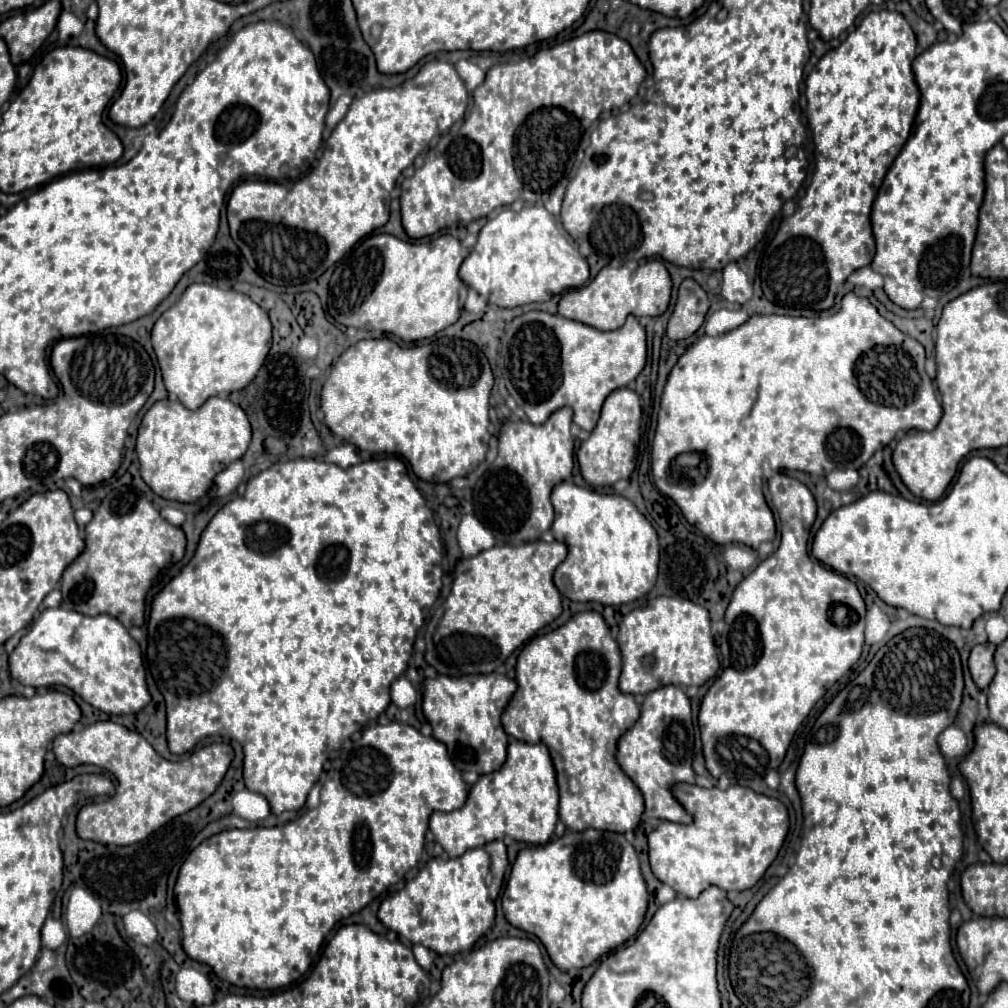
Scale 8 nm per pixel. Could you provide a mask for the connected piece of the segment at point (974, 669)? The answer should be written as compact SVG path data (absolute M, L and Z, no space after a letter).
M986 643L986 645L976 645L970 653L970 673L974 683L978 685L978 689L986 691L990 681L996 675L996 665L994 665L994 653L996 653L996 645L994 643Z

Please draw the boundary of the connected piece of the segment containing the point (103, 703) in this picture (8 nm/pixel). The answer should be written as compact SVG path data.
M44 609L10 655L10 675L22 685L64 685L92 707L126 715L150 703L143 656L126 627L110 615L86 617L68 609Z

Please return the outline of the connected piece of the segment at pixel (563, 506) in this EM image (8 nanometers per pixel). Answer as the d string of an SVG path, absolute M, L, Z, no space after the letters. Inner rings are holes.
M558 483L552 491L552 505L556 519L552 525L554 539L566 543L568 557L554 571L554 585L558 591L572 601L598 601L602 605L626 605L644 597L658 579L660 543L650 521L620 495L608 495L594 489L578 487L574 483Z

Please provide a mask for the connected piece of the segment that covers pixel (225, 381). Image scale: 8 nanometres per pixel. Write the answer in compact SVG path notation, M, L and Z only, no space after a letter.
M192 283L152 329L164 385L188 409L198 409L208 397L250 385L270 351L270 341L272 325L264 309L242 293L202 283Z

